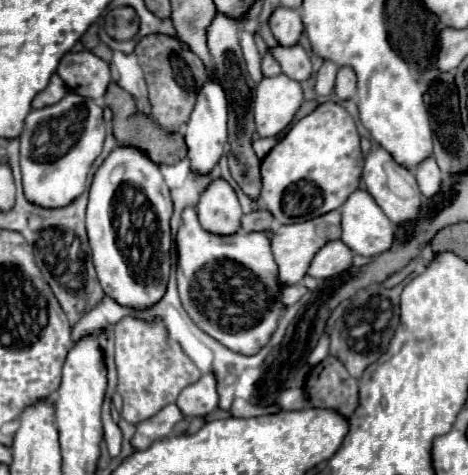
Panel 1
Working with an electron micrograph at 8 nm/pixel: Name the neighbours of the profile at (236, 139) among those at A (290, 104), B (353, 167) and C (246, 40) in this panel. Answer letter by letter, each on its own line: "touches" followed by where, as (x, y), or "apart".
A: touches (253, 111)
B: touches (259, 175)
C: touches (246, 63)

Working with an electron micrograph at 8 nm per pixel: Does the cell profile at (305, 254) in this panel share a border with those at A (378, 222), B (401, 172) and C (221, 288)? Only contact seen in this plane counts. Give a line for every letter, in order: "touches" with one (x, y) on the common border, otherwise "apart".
A: touches (340, 223)
B: apart
C: touches (274, 259)

